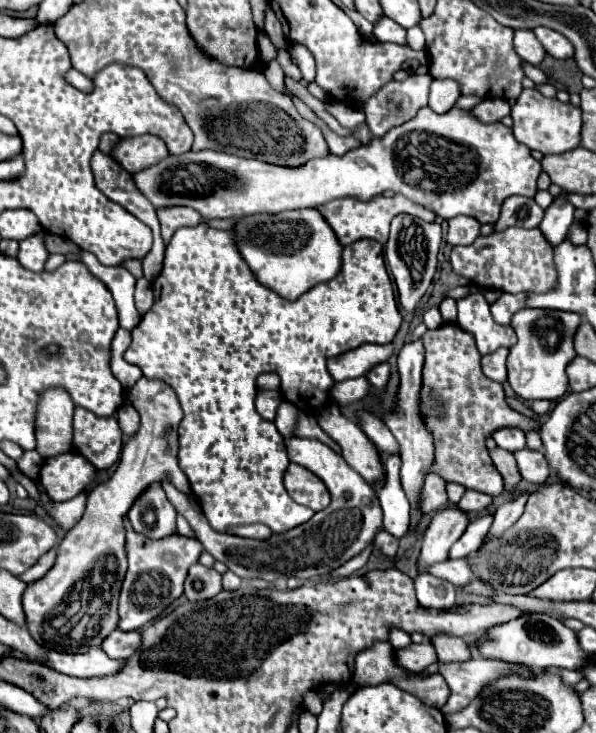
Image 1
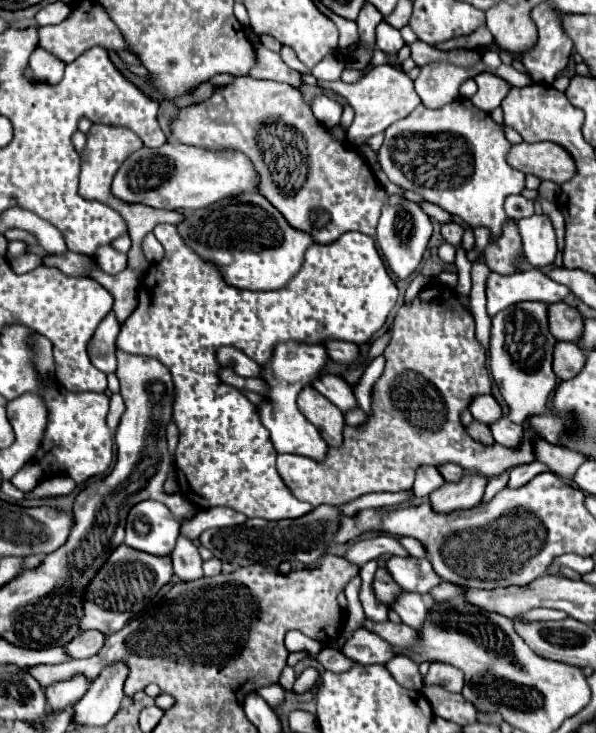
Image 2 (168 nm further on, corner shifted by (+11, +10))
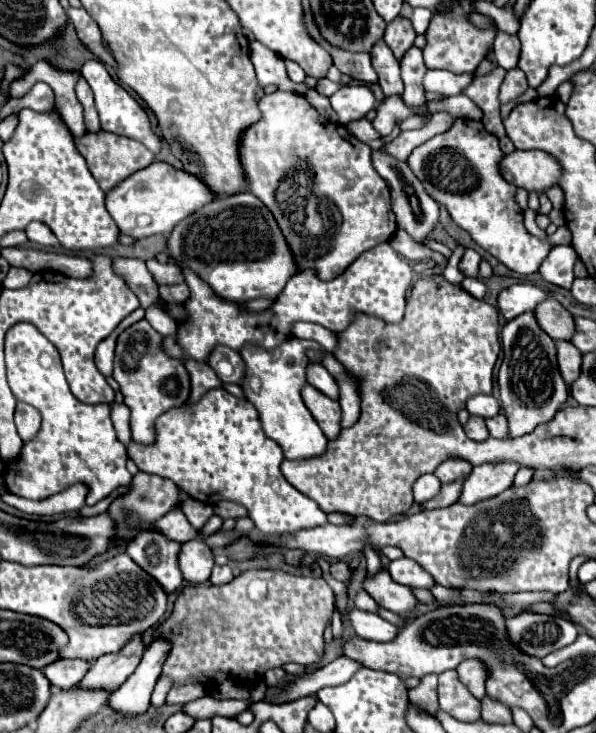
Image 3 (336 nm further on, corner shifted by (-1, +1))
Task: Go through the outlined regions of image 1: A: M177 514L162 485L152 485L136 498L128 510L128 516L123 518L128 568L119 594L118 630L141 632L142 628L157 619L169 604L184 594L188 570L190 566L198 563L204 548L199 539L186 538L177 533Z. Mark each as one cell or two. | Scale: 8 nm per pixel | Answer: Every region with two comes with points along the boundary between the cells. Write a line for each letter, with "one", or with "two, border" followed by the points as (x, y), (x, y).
A: two, border (128, 516), (130, 526), (138, 533), (151, 539), (159, 539), (174, 533), (177, 534)

